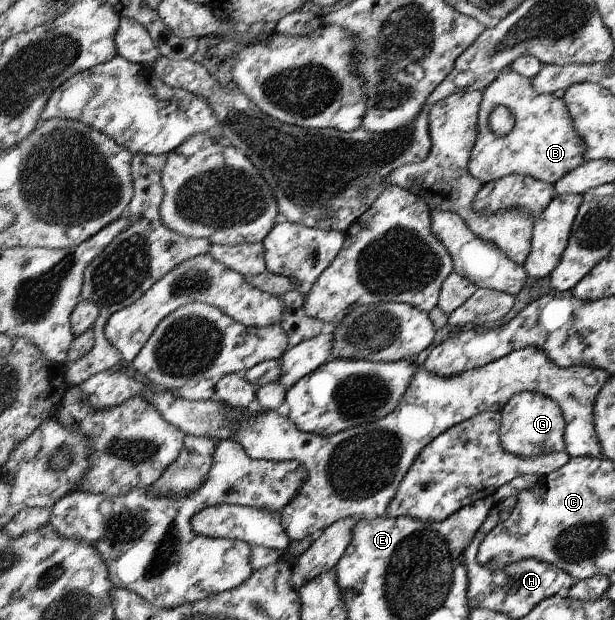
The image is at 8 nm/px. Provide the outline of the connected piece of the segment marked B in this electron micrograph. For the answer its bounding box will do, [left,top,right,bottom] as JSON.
[469,69,588,185]

